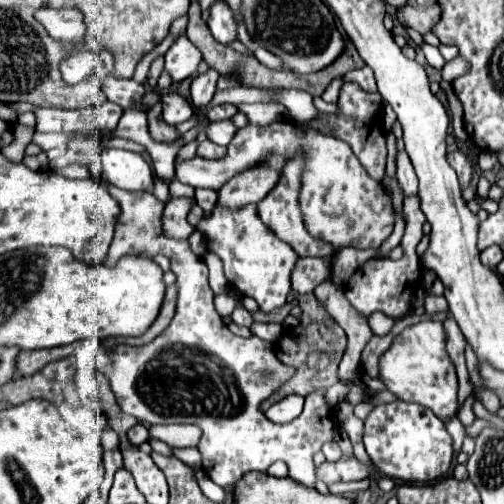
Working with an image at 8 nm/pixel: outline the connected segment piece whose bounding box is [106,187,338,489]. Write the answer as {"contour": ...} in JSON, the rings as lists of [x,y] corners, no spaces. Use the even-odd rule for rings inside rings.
{"contour":[[[112,187],[112,197],[120,203],[122,213],[116,223],[116,235],[108,251],[106,265],[112,267],[122,255],[130,253],[148,253],[150,257],[162,253],[172,261],[172,271],[176,275],[176,289],[178,289],[178,301],[176,301],[176,315],[168,329],[160,333],[150,345],[142,347],[130,347],[130,345],[118,345],[110,351],[110,369],[108,369],[108,381],[110,389],[116,395],[116,401],[120,405],[120,411],[124,415],[132,415],[138,421],[146,423],[190,423],[198,425],[202,429],[202,439],[198,443],[198,451],[204,459],[204,471],[208,477],[220,485],[220,487],[234,487],[246,473],[260,471],[266,473],[266,469],[274,461],[284,461],[290,469],[290,477],[306,487],[314,487],[314,463],[312,457],[316,451],[322,449],[324,443],[334,441],[334,431],[338,429],[338,423],[334,419],[334,411],[328,403],[314,403],[314,417],[306,423],[294,421],[290,425],[274,425],[266,419],[266,415],[260,411],[260,403],[272,395],[274,389],[279,389],[292,375],[295,369],[280,365],[276,357],[274,346],[258,339],[258,337],[238,337],[234,335],[222,321],[222,317],[214,309],[214,293],[208,285],[208,267],[206,263],[196,257],[188,241],[176,241],[164,237],[162,231],[162,211],[164,205],[148,191],[122,191]]]}

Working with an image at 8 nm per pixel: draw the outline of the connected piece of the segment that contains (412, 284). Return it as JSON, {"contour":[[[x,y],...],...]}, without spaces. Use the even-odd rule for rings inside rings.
{"contour":[[[418,195],[404,199],[402,211],[406,217],[406,233],[404,233],[404,241],[402,241],[404,255],[396,261],[390,257],[370,259],[364,265],[360,265],[358,271],[348,279],[348,289],[344,295],[350,301],[350,305],[364,317],[370,317],[374,311],[382,311],[388,317],[404,317],[410,311],[410,305],[412,305],[412,299],[414,299],[414,293],[418,287],[416,277],[422,275],[422,265],[420,265],[420,257],[416,255],[416,245],[422,239],[422,225],[426,221],[426,217],[420,211]]]}

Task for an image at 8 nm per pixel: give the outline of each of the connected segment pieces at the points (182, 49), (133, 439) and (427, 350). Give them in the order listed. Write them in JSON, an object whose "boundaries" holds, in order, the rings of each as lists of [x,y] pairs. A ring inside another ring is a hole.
{"boundaries":[[[[186,35],[178,37],[176,43],[166,51],[166,71],[172,81],[182,81],[196,73],[196,67],[202,59],[202,53],[188,41]]],[[[136,425],[136,427],[132,427],[132,429],[126,433],[126,437],[128,437],[128,441],[130,441],[132,445],[140,447],[140,445],[148,439],[148,429],[146,429],[144,425]]],[[[422,321],[406,327],[394,337],[390,349],[380,357],[378,377],[398,399],[414,401],[432,409],[444,423],[452,421],[458,413],[458,377],[444,347],[444,329],[440,321]]]]}

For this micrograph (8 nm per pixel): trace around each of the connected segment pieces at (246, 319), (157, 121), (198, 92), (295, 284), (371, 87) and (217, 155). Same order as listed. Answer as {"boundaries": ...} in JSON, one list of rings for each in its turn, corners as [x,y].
{"boundaries":[[[[238,303],[236,309],[234,309],[234,313],[232,313],[232,321],[238,323],[238,325],[246,325],[246,327],[250,327],[250,323],[252,323],[252,315]]],[[[156,103],[150,111],[148,111],[148,129],[152,139],[156,141],[164,141],[164,143],[172,143],[178,139],[178,131],[172,125],[166,125],[166,121],[162,121],[162,105]]],[[[210,67],[204,75],[198,75],[192,81],[190,91],[192,91],[192,103],[194,103],[196,109],[200,109],[202,105],[206,105],[206,103],[212,101],[214,93],[216,93],[216,81],[218,81],[218,77],[220,77],[220,73],[214,67]]],[[[300,257],[292,269],[292,291],[306,295],[312,293],[330,275],[330,261],[316,257]]],[[[366,65],[366,67],[360,67],[360,69],[354,69],[350,73],[346,73],[342,77],[344,81],[354,81],[358,83],[364,91],[376,91],[376,81],[374,81],[374,73],[372,69]]],[[[202,141],[198,145],[198,157],[204,157],[204,159],[222,159],[226,157],[226,147],[220,147],[212,141]]]]}

